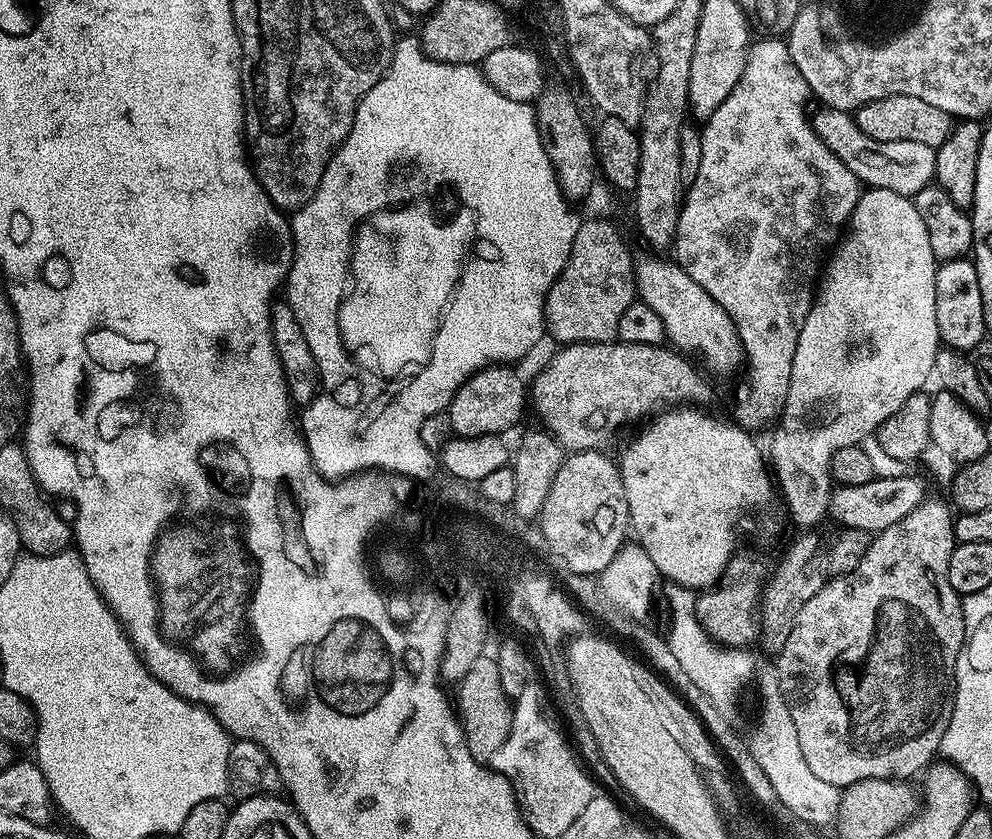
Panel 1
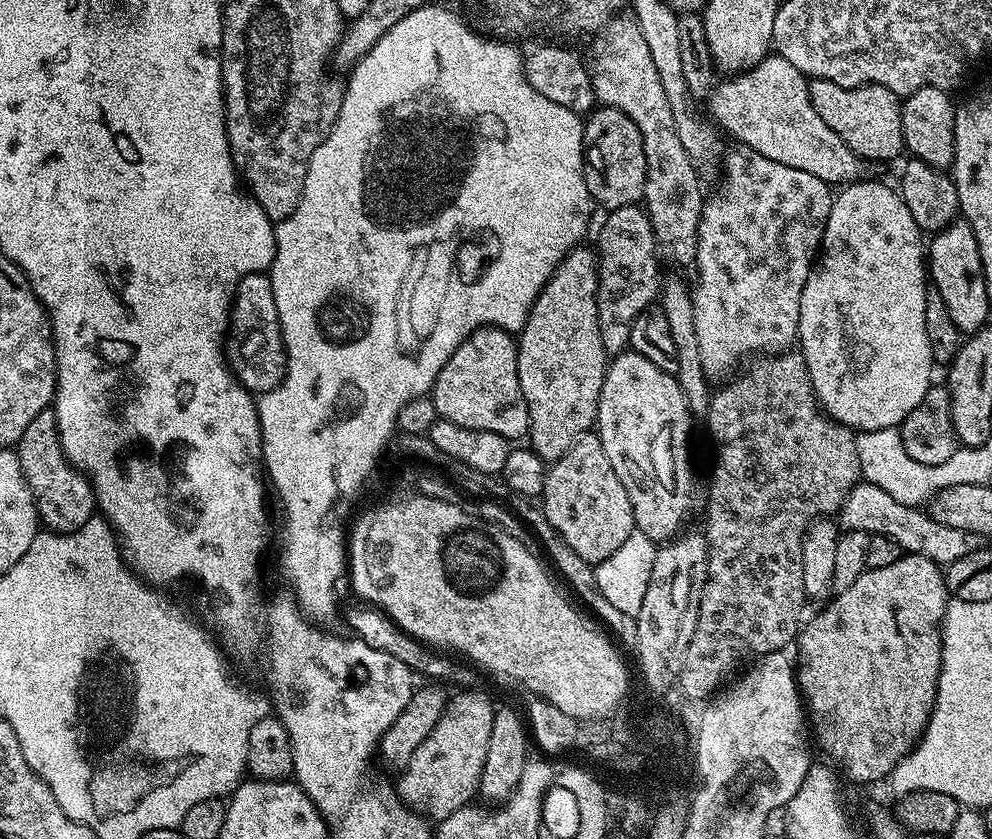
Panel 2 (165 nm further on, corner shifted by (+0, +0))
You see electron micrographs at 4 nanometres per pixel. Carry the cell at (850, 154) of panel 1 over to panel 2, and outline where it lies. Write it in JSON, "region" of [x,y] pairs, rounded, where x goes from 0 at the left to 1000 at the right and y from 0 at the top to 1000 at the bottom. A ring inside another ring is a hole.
{"region":[[[775,64],[770,68],[767,76],[761,76],[753,86],[735,89],[719,104],[716,116],[719,138],[717,142],[727,154],[730,151],[749,175],[757,176],[759,181],[768,184],[785,195],[813,203],[813,207],[821,207],[821,212],[829,212],[829,217],[837,222],[847,222],[852,217],[868,213],[868,187],[858,181],[849,169],[849,164],[845,164],[845,160],[841,160],[841,155],[837,155],[837,150],[829,145],[825,131],[821,131],[821,122],[817,122],[815,97],[816,92],[806,86],[804,79],[796,79],[792,69]]]}

